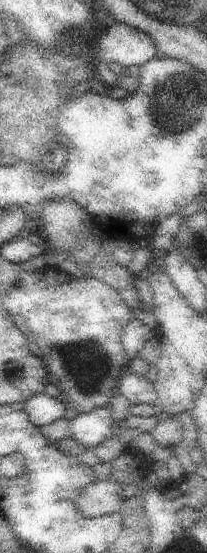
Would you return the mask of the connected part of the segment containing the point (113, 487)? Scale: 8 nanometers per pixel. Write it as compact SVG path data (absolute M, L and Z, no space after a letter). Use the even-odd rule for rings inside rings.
M93 479L75 500L76 511L86 519L117 513L125 500L121 492L118 482Z

